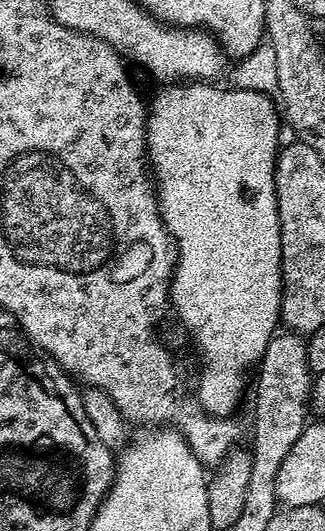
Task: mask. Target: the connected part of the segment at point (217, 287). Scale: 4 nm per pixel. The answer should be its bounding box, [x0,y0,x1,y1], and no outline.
[148,82,282,418]

